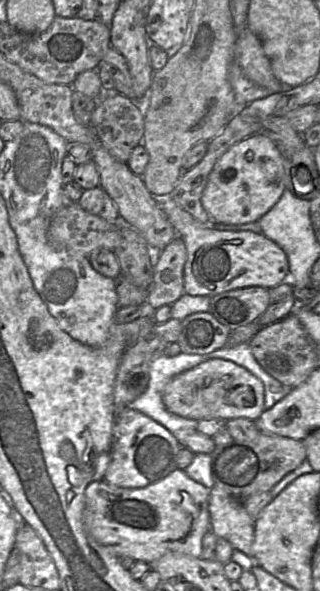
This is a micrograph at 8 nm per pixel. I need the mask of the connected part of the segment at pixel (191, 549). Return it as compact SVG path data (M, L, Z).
M175 469L165 478L144 488L119 488L105 480L93 481L85 490L84 526L93 539L118 557L128 556L148 564L170 552L199 558L202 539L211 530L209 498L210 489L191 479L181 469Z

